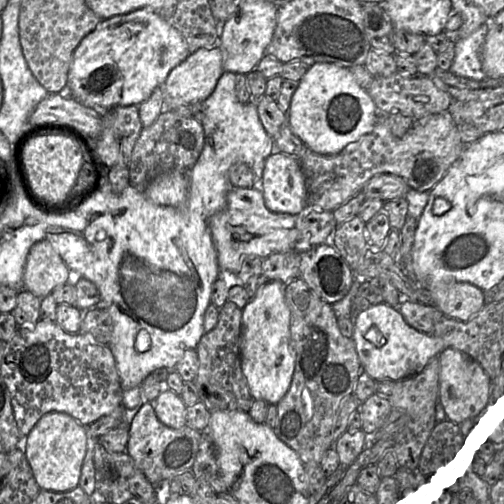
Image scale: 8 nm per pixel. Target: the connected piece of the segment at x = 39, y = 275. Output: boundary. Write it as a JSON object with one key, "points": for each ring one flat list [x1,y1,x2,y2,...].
{"points":[[47,240,35,243,26,258,24,289,42,299,65,283,75,286,75,279,52,244]]}

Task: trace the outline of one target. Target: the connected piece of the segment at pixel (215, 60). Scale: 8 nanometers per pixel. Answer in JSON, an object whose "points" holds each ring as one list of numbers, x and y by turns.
{"points":[[219,46,200,48,176,66,166,78,164,111,183,104,203,103,215,90,223,74,223,56]]}

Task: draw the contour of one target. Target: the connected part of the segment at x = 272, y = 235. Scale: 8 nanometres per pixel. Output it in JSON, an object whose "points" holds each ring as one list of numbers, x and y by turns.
{"points":[[230,187,225,209,213,215,208,223,220,271,238,274,242,263,250,256,267,258,275,253,299,249,301,233,296,227,298,217,271,212,264,203,263,193,258,189]]}

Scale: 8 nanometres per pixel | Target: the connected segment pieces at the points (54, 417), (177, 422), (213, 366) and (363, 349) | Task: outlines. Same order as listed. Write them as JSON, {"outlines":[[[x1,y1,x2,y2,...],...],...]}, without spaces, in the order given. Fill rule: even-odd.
{"outlines":[[[49,412,40,418,22,441,27,461,40,489,67,492,79,486,83,461,87,451,87,427,63,412]],[[164,388,152,404,157,418,166,426,179,429,187,425,187,406,181,396]],[[229,300,220,308,218,323,214,329,205,333,195,348,199,359,198,374,195,381,200,401,210,411,249,412,254,403,247,379,241,365,241,335,243,309]],[[383,302,370,305,355,317,353,340,362,371,381,382,411,379,447,349,440,339,410,326,398,308]]]}

